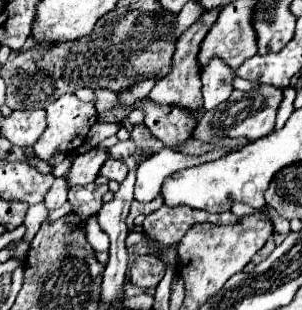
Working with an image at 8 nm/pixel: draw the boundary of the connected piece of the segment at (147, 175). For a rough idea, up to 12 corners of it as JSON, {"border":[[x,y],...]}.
{"border":[[170,147],[150,155],[136,169],[134,199],[160,195],[164,179],[180,169],[230,153],[214,149],[188,157]]}

